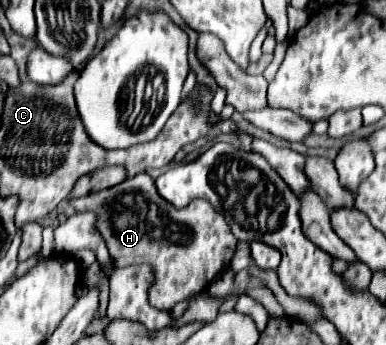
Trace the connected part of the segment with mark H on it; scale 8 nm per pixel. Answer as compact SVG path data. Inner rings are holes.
M145 172L115 188L73 200L71 206L97 214L97 228L117 266L151 264L155 268L157 280L151 286L149 300L159 310L171 310L177 302L189 300L197 292L209 288L215 276L229 268L231 248L237 244L227 222L211 204L193 200L187 208L177 210L155 192L155 182Z

